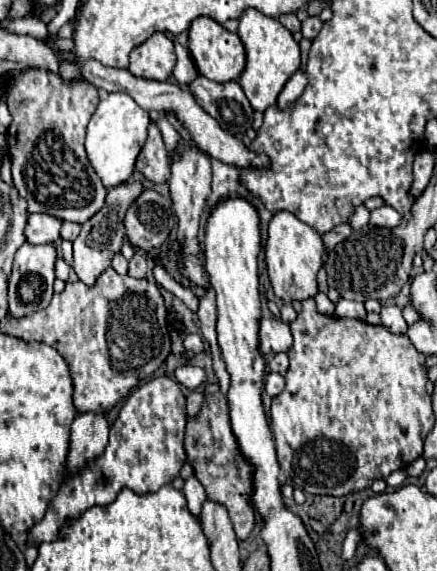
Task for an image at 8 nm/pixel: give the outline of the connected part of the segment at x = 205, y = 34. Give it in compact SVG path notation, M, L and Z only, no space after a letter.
M198 16L190 24L188 50L196 62L198 72L206 78L216 80L216 82L238 80L238 76L242 74L244 64L246 64L246 52L244 52L244 44L242 44L240 36L234 32L228 32L222 24L218 24L216 20L212 20L208 16Z

